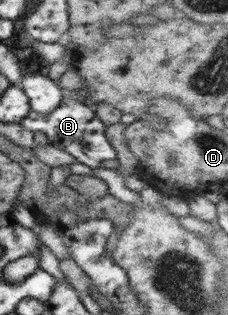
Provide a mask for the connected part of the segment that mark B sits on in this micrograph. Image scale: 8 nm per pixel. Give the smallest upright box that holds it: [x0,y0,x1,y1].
[20,93,117,170]

